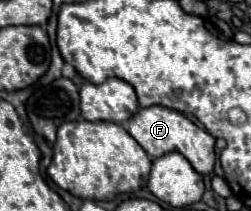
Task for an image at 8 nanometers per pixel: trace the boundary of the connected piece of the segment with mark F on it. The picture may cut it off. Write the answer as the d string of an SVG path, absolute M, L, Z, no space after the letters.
M151 105L151 107L141 107L127 123L127 131L133 135L133 139L147 151L151 159L161 157L171 151L179 151L185 155L185 159L193 165L193 169L201 175L211 175L213 173L213 163L215 163L215 139L201 127L197 127L193 121L189 121L183 113L163 107L163 105Z

